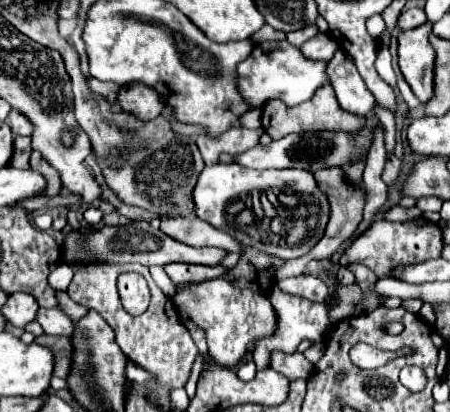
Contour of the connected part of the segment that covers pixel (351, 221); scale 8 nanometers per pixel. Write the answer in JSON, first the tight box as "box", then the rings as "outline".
{"box":[274,167,364,283],"outline":[[[338,167],[314,171],[314,179],[316,179],[320,191],[326,193],[328,203],[330,203],[330,219],[328,219],[324,237],[318,241],[318,245],[316,245],[308,255],[300,257],[300,259],[290,259],[290,261],[286,261],[286,263],[276,271],[274,283],[282,281],[282,279],[286,279],[286,277],[298,277],[308,261],[312,261],[312,259],[324,259],[324,257],[330,257],[332,253],[336,253],[338,247],[340,247],[348,237],[352,237],[352,233],[356,231],[358,223],[362,221],[362,209],[364,209],[364,189],[362,189],[362,187],[350,187],[350,183],[344,183],[342,171],[340,171]]]}

